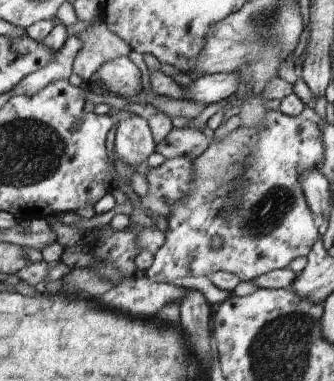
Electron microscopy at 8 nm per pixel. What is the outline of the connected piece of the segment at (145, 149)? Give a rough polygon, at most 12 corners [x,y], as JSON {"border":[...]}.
{"border":[[121,121],[116,159],[136,171],[156,150],[148,121]]}

